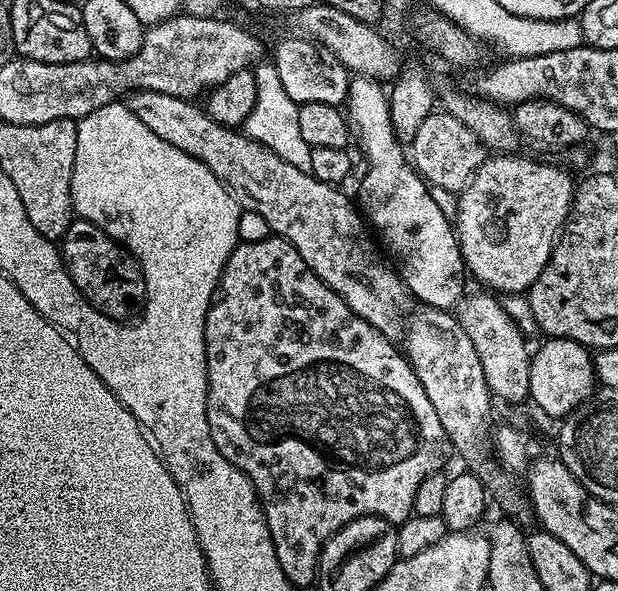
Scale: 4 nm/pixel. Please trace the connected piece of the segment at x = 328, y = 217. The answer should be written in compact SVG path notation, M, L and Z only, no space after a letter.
M141 88L127 93L126 96L126 105L131 114L136 114L143 125L148 126L163 141L170 142L172 146L178 147L179 150L205 163L224 183L225 188L231 192L241 209L245 213L253 212L254 215L261 216L272 227L269 229L275 235L282 237L283 240L289 240L294 250L302 254L306 266L314 270L314 274L318 274L318 278L322 278L322 282L330 286L330 290L334 290L334 294L338 294L342 302L346 302L346 306L350 306L350 310L354 310L358 318L370 322L370 326L374 326L382 335L389 338L395 337L395 332L397 331L397 335L401 331L402 321L409 311L410 293L404 281L400 279L399 271L391 263L390 265L380 264L380 256L372 245L373 237L357 205L353 201L351 204L347 194L340 192L344 190L302 173L267 146L245 135L243 131L214 122L214 118L210 118L207 111L196 104L199 103L183 100L174 94L158 94L158 90L142 90Z

